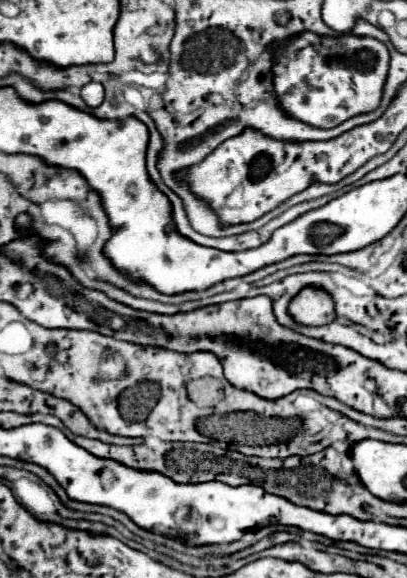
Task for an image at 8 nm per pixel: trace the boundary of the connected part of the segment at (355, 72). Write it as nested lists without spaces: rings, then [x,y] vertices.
[[[303,32],[293,40],[285,42],[277,52],[277,64],[273,66],[275,74],[275,94],[279,96],[281,108],[311,126],[317,128],[335,128],[341,122],[373,112],[383,98],[383,84],[387,82],[389,68],[389,50],[383,42],[375,38],[361,38],[355,34],[339,34],[339,36],[317,36],[313,32]]]

